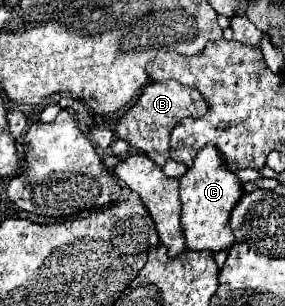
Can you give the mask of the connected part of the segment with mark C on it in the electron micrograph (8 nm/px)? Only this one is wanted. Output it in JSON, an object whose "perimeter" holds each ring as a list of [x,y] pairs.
{"perimeter":[[[212,144],[204,146],[196,154],[194,164],[180,178],[182,228],[186,236],[186,246],[190,250],[212,250],[212,252],[228,250],[234,242],[234,234],[228,226],[228,218],[240,196],[244,196],[244,190],[236,172],[224,164],[216,146]]]}

